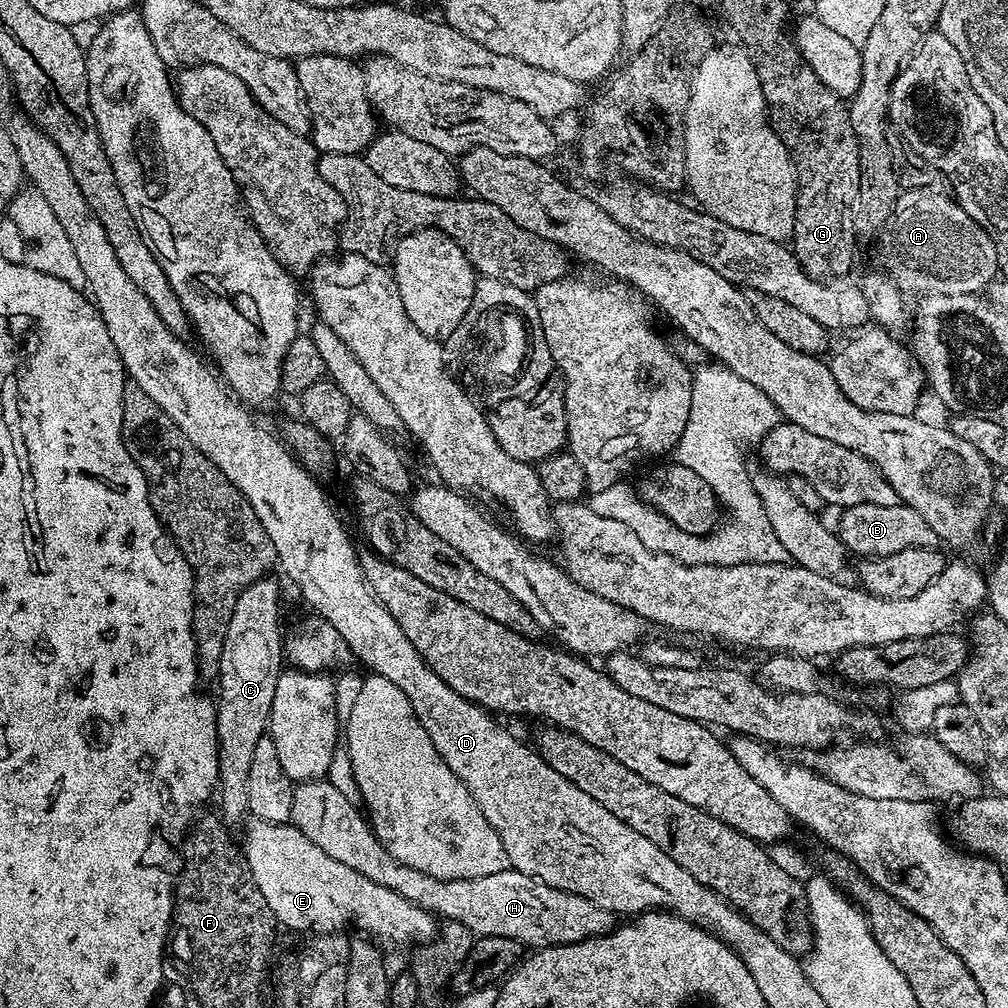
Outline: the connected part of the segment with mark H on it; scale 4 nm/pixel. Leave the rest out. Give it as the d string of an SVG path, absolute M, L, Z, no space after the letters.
M327 778L305 780L293 787L290 797L292 804L291 823L296 825L314 846L322 846L330 858L342 862L342 866L350 866L350 870L358 870L370 882L378 882L378 886L386 886L386 890L394 890L394 894L402 894L411 904L417 904L420 908L427 909L444 920L457 920L462 926L468 928L469 933L476 936L501 936L502 938L514 938L522 946L529 944L529 949L539 950L553 948L559 944L576 944L580 940L586 940L589 936L600 936L603 932L611 932L617 927L617 917L610 910L590 902L590 898L582 898L578 894L567 890L551 888L549 884L543 884L535 879L515 870L495 872L482 878L470 878L469 880L439 880L430 874L422 874L422 870L414 870L410 866L400 864L384 848L384 842L377 838L372 831L365 813L356 806L346 802L339 790L330 784Z

